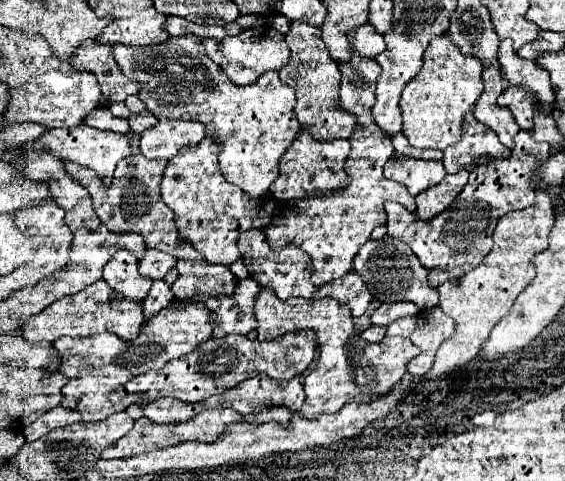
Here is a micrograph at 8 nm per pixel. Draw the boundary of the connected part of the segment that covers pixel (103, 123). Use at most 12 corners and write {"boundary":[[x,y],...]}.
{"boundary":[[97,107],[83,123],[105,131],[129,133],[127,119]]}

